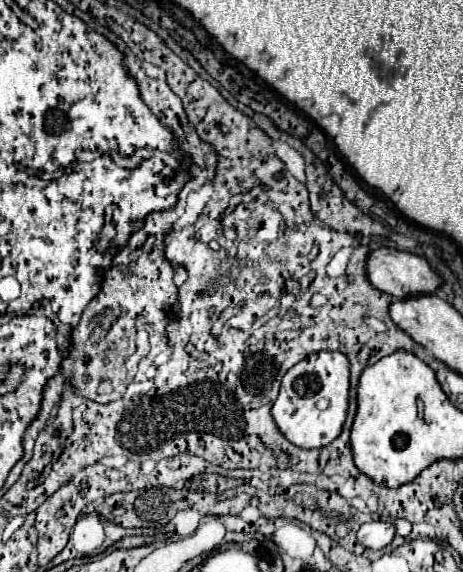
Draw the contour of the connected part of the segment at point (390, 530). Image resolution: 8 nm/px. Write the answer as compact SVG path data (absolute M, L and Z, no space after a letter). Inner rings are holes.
M370 521L370 523L364 523L358 529L358 543L368 547L368 549L380 551L386 545L390 545L394 535L396 535L396 527L392 523L388 523L388 521L386 523L384 521Z

